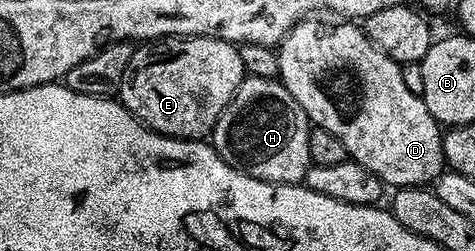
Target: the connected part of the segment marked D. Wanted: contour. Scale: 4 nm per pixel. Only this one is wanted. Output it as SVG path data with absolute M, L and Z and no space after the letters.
M310 17L305 21L296 24L288 35L285 35L277 48L278 57L278 73L277 78L288 91L292 93L292 97L296 97L296 101L300 101L300 105L304 109L304 113L310 119L311 124L315 127L323 127L328 129L328 133L332 133L332 137L340 137L340 141L344 141L344 149L347 156L354 162L364 165L364 169L368 169L372 173L376 173L376 177L382 180L383 184L389 185L391 188L400 187L426 187L433 184L434 180L442 174L447 166L444 157L444 149L442 148L443 128L432 117L432 113L428 113L428 105L424 105L421 95L412 93L412 89L408 89L408 85L404 85L404 77L402 76L402 64L398 63L392 57L388 57L377 45L368 38L365 30L357 22L354 21L334 21L338 23L317 23L317 18Z

